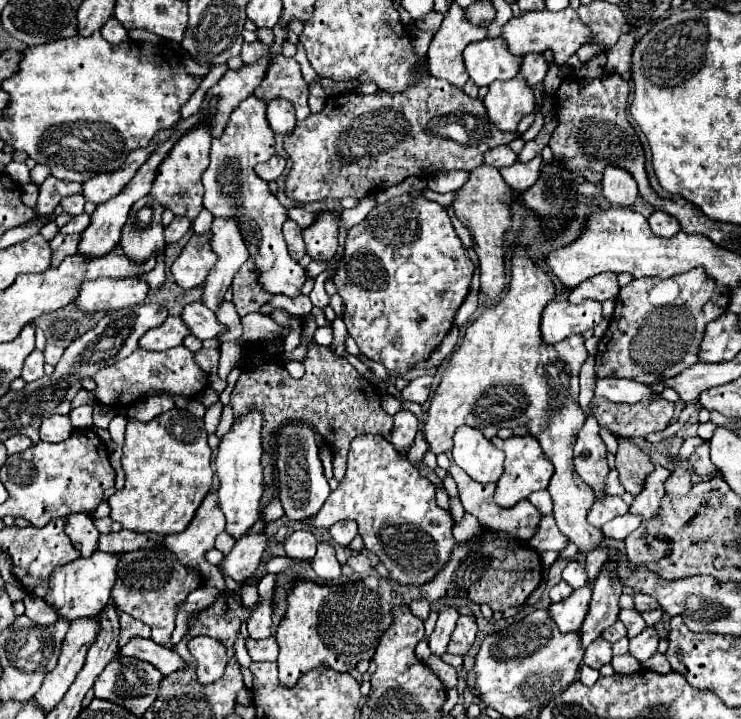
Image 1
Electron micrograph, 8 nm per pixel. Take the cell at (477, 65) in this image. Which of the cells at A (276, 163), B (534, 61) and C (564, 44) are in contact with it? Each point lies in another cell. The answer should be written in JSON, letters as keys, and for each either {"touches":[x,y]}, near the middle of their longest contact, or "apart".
{"A":"apart","B":{"touches":[520,64]},"C":{"touches":[508,47]}}

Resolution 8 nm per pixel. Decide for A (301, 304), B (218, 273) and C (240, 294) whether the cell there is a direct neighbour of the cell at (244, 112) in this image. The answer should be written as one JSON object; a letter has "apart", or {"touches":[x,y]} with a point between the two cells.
{"A":{"touches":[286,295]},"B":{"touches":[239,231]},"C":{"touches":[258,276]}}

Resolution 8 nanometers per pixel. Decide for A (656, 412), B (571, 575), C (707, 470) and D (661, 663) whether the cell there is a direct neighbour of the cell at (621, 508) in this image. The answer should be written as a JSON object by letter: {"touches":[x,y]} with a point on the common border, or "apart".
{"A":"apart","B":"apart","C":"apart","D":"apart"}

